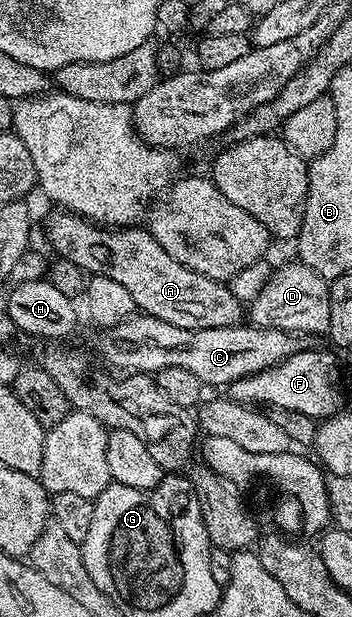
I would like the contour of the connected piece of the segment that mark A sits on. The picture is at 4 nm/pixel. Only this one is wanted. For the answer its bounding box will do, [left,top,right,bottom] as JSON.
[48,209,242,329]

